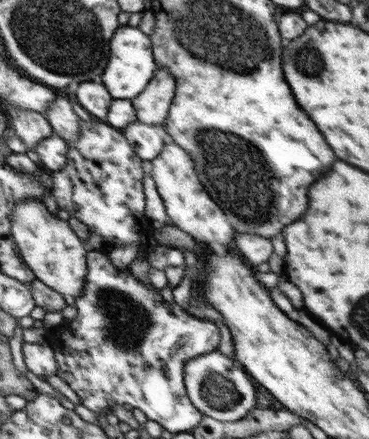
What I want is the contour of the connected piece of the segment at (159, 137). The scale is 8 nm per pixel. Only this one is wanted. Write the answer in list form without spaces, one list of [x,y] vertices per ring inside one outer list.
[[[138,121],[129,123],[122,129],[124,137],[134,147],[135,153],[148,163],[154,159],[163,144],[167,142],[168,136],[163,125],[144,125]]]

